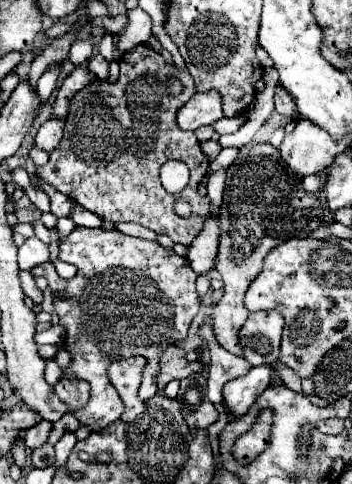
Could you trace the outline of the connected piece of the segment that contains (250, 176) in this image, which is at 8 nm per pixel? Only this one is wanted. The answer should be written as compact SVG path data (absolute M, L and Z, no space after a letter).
M269 143L243 149L227 173L231 173L231 189L225 189L223 195L223 207L219 215L221 235L215 257L215 269L225 281L225 291L221 301L213 307L213 319L219 345L237 357L243 357L239 329L249 315L247 307L243 305L247 287L261 273L263 259L271 249L293 237L307 237L311 231L321 227L321 207L313 193L301 189L299 177L295 177L295 173L283 165L277 149Z

